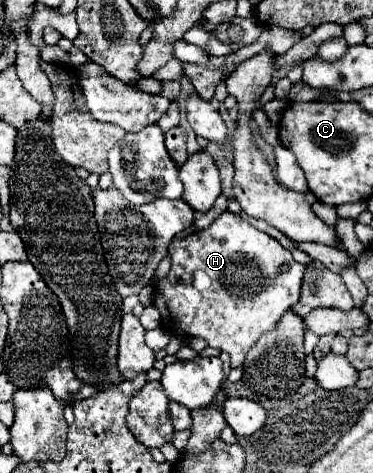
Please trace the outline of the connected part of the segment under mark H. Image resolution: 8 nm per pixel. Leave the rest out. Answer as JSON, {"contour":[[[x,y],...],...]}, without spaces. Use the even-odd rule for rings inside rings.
{"contour":[[[225,211],[207,229],[189,233],[183,239],[175,239],[169,245],[171,271],[155,285],[153,305],[161,313],[161,325],[173,335],[201,337],[219,351],[231,355],[231,367],[241,367],[247,351],[255,345],[263,331],[269,331],[277,321],[299,301],[301,281],[305,267],[293,259],[293,255],[281,247],[279,241],[267,233],[251,227],[237,213]]]}

